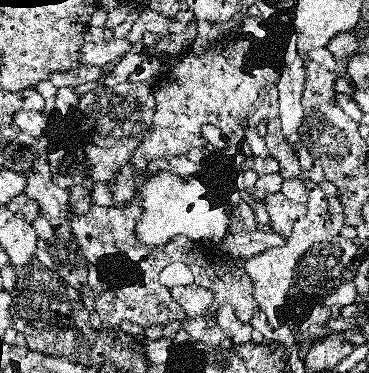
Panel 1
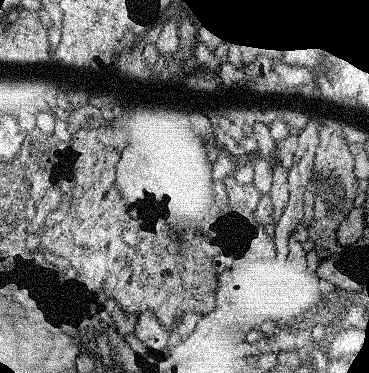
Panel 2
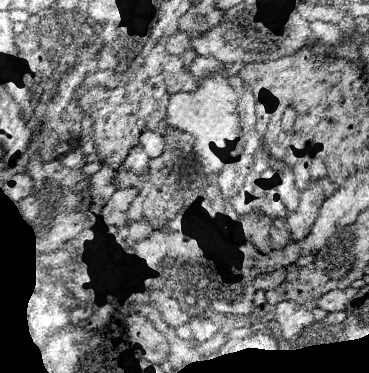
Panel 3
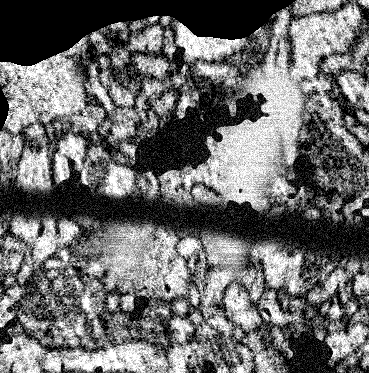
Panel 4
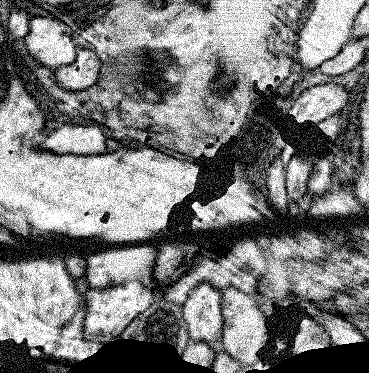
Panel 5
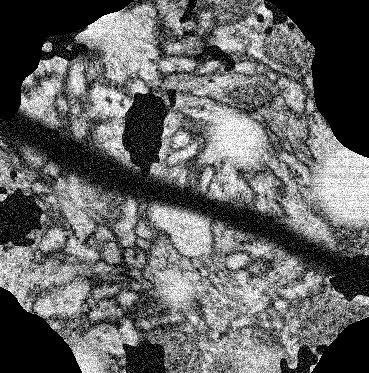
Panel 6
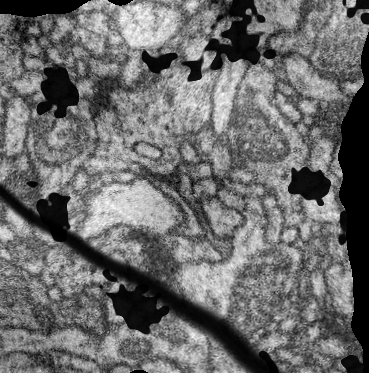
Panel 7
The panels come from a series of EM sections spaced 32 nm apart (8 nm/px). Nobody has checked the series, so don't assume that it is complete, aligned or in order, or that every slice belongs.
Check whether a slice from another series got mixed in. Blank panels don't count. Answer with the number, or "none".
5

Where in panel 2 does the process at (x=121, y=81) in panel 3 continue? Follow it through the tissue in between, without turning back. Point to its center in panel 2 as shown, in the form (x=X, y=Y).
(x=50, y=202)

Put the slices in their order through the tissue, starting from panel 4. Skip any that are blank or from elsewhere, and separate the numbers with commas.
4, 7, 1, 3, 6, 2

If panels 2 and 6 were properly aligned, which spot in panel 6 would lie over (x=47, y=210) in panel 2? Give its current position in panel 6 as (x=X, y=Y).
(x=191, y=313)

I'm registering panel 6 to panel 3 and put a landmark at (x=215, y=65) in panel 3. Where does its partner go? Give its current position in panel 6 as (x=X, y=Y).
(x=143, y=217)

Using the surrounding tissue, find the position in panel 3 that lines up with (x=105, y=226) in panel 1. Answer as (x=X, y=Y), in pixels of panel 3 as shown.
(x=167, y=72)

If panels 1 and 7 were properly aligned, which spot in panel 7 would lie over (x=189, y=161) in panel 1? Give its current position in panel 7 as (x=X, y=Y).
(x=128, y=170)

